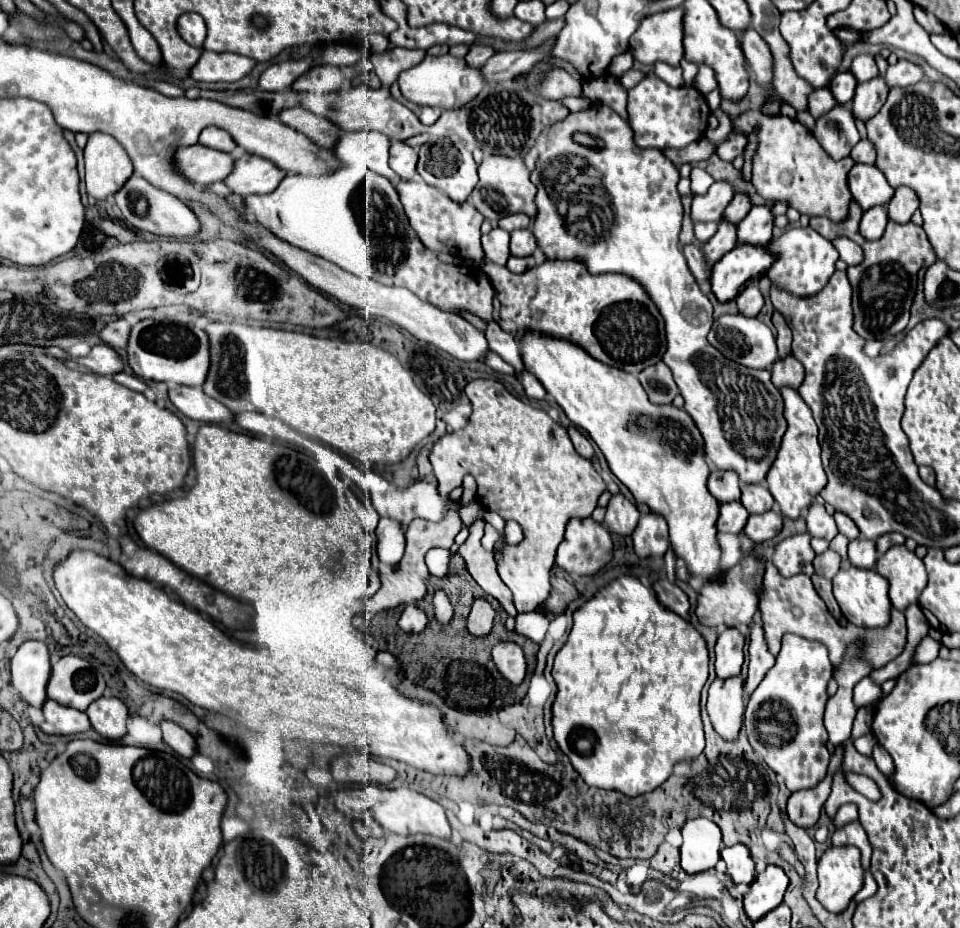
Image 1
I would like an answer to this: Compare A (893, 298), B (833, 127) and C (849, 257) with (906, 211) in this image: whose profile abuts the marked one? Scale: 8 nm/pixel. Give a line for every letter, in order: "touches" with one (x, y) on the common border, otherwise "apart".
A: touches (899, 222)
B: apart
C: apart

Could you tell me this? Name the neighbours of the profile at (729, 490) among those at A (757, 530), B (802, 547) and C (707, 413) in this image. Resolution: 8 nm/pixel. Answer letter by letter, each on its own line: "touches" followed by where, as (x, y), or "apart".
A: apart
B: apart
C: touches (730, 470)

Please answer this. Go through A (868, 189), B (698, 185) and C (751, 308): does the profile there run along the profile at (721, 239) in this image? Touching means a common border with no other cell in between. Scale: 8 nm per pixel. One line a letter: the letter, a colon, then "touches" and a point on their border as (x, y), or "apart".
A: apart
B: apart
C: apart

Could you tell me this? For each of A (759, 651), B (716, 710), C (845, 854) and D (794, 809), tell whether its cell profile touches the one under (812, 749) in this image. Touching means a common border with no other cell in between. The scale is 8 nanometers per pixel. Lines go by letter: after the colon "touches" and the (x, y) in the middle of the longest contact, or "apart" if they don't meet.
A: touches (763, 676)
B: touches (743, 717)
C: apart
D: touches (818, 781)

